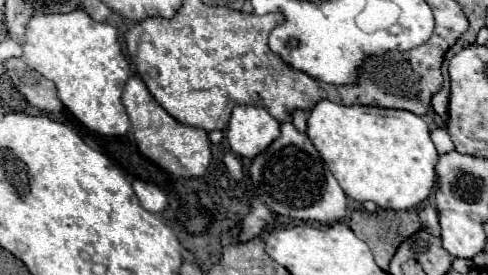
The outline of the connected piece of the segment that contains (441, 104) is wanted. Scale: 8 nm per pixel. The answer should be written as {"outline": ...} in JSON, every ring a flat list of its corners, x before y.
{"outline":[[439,91,433,97,433,109,435,113,443,119,443,129,447,129,447,119,449,119,449,91]]}

